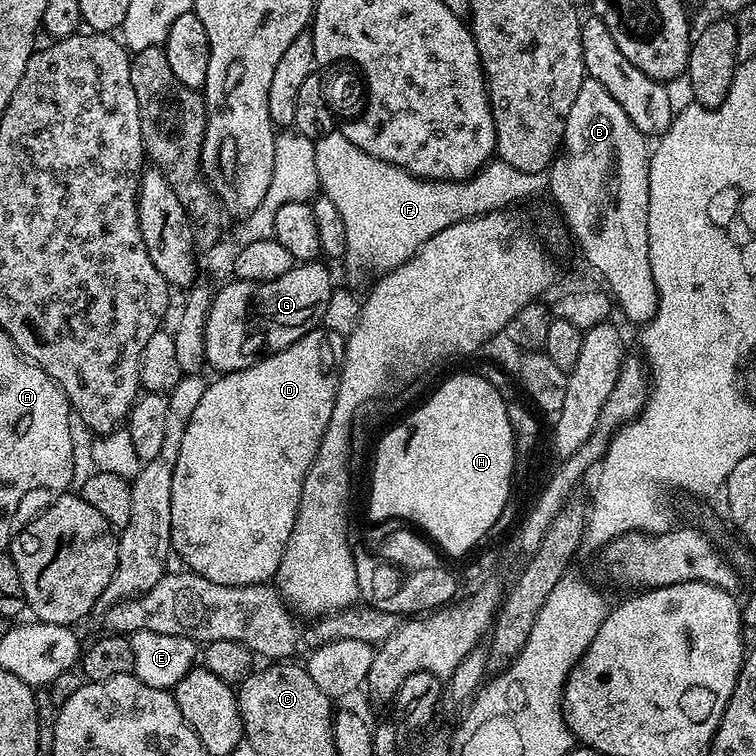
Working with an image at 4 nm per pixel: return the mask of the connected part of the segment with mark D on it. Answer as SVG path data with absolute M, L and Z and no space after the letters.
M321 326L307 332L299 342L286 350L254 362L254 366L217 375L217 380L213 379L209 383L206 394L202 394L202 402L198 402L194 415L186 426L186 434L182 434L182 450L178 450L178 466L174 466L174 482L170 486L170 522L175 555L180 555L188 563L185 565L202 578L218 582L222 586L246 586L267 584L275 577L282 562L282 554L286 550L286 542L292 533L294 518L298 514L298 502L302 498L302 482L306 478L306 470L310 470L310 462L314 462L318 454L322 434L326 434L326 426L330 422L330 410L334 410L340 366L344 362L344 342L343 335L339 336L338 333L331 332L327 326Z

